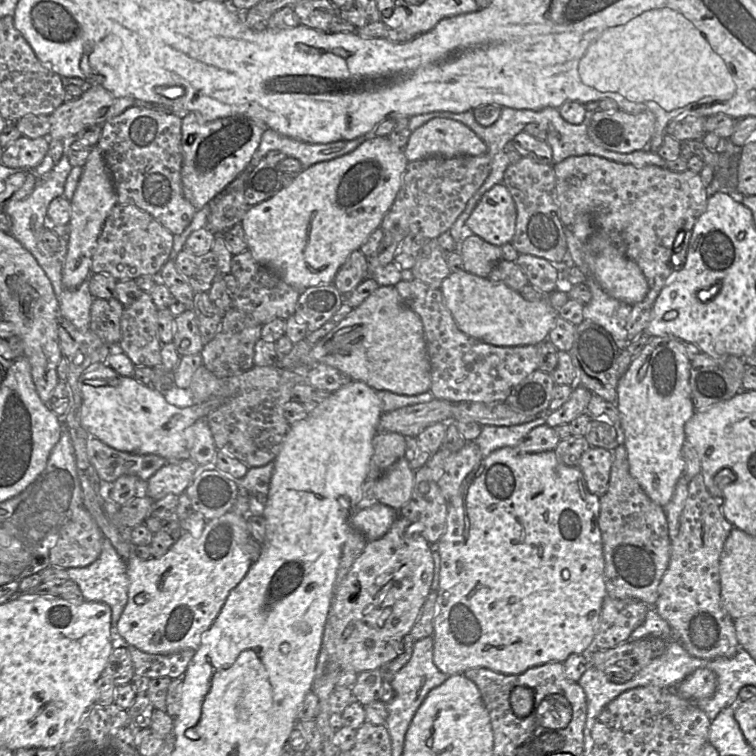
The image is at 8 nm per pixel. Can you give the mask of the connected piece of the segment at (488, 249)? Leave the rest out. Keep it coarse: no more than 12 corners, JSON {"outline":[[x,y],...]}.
{"outline":[[477,235],[457,251],[463,270],[488,278],[502,259],[501,247]]}

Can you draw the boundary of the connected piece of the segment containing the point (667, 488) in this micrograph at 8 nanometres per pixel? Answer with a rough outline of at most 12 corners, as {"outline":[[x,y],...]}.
{"outline":[[653,336],[618,380],[630,473],[668,504],[696,411],[691,360]]}

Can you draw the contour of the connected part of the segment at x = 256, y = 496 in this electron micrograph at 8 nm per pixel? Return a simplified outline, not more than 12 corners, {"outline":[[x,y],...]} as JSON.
{"outline":[[274,461],[250,467],[238,482],[249,500],[249,517],[265,510]]}

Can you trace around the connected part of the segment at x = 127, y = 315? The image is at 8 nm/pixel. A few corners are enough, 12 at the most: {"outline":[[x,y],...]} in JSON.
{"outline":[[147,292],[124,307],[115,349],[135,367],[161,365]]}

